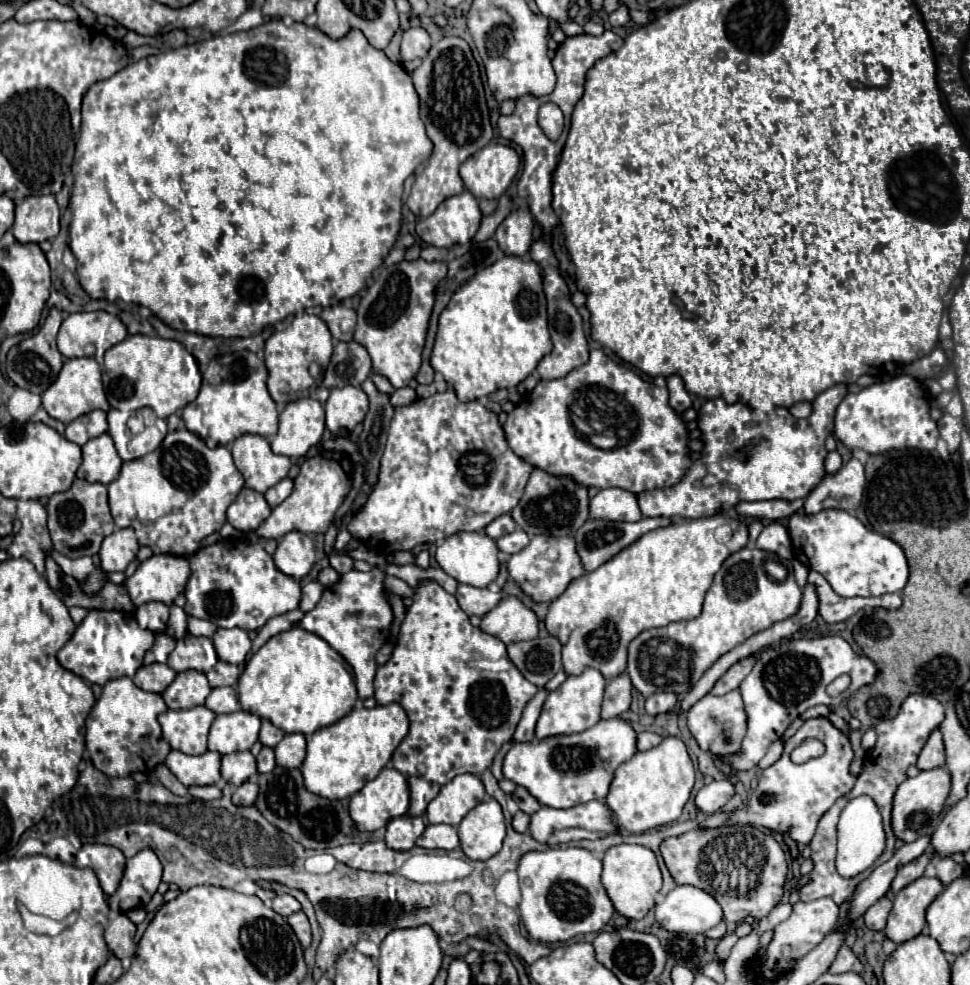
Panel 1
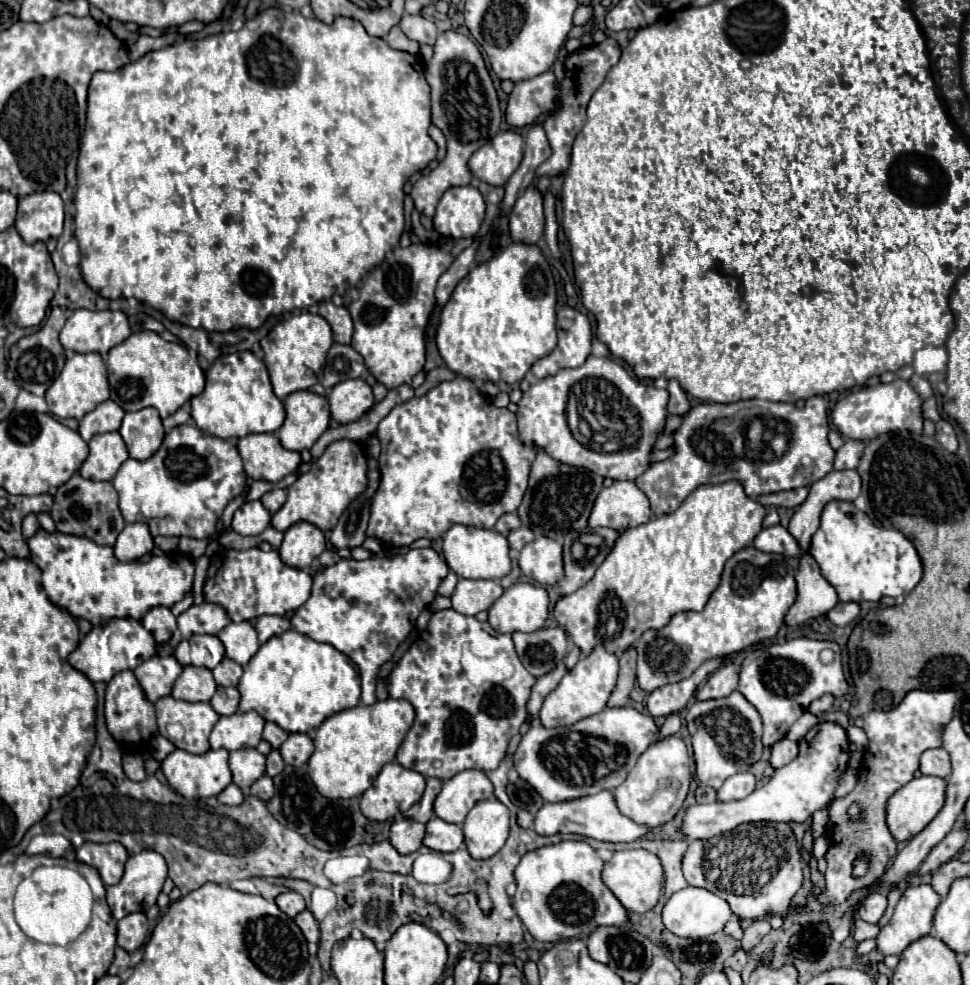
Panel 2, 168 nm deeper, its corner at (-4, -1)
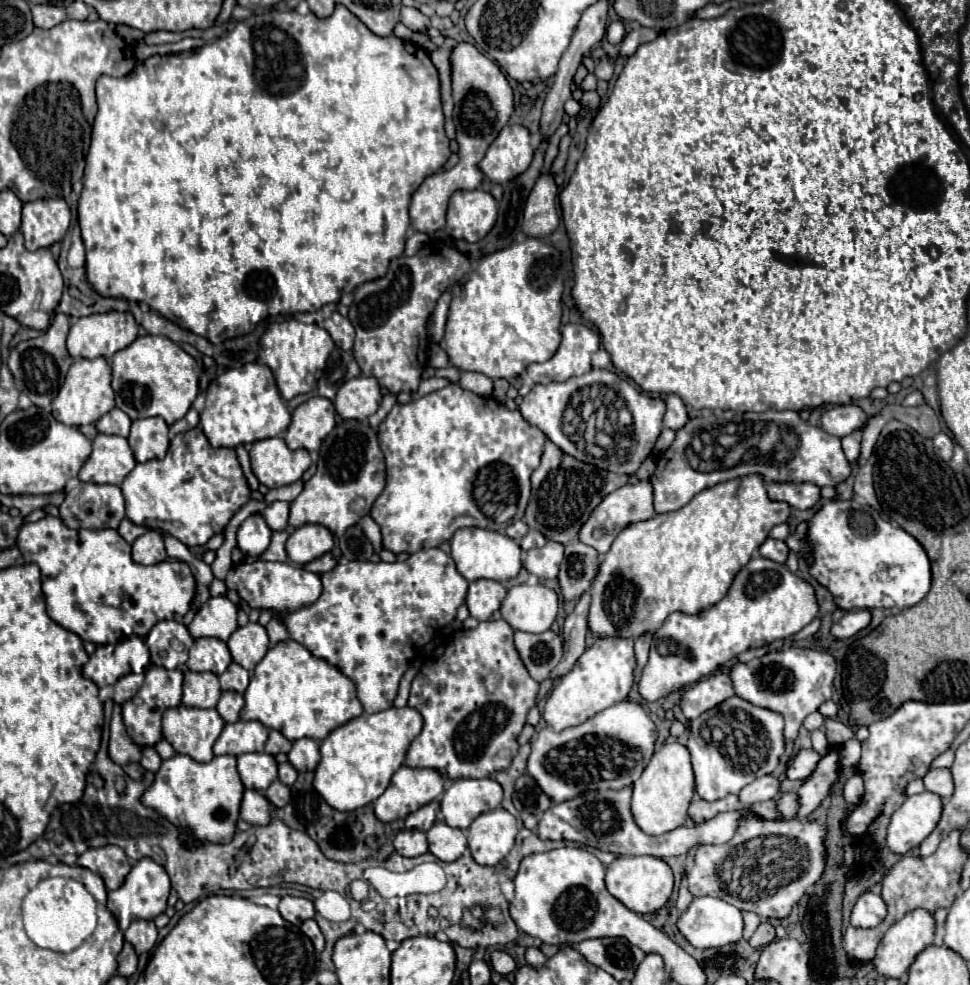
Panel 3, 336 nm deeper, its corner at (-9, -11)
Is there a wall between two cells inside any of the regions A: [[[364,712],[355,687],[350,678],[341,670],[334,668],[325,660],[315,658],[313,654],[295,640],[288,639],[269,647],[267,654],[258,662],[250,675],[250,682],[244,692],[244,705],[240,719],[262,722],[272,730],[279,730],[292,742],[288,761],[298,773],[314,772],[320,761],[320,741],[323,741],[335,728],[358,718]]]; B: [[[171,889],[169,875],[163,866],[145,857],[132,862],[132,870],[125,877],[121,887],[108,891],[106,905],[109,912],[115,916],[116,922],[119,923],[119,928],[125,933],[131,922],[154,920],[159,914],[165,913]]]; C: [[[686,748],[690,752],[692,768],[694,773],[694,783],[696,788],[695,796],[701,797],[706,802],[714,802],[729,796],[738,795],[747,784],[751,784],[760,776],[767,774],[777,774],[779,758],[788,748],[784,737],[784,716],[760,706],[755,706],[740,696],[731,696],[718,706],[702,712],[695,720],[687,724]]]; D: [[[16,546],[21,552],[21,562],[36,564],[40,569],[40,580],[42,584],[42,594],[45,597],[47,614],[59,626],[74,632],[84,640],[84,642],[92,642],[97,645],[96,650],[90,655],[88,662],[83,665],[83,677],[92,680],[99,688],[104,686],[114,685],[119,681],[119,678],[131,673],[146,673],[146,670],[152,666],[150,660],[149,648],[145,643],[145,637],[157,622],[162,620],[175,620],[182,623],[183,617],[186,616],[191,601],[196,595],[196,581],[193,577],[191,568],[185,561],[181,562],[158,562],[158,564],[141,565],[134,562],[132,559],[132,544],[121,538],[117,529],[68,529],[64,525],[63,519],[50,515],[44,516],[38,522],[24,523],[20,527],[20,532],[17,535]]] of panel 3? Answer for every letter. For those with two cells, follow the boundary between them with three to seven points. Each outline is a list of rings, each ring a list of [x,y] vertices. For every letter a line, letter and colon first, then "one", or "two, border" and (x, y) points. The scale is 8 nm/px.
A: two, border (318, 742), (311, 737), (301, 737), (292, 743)
B: one
C: one
D: two, border (144, 638), (142, 636), (131, 636), (112, 644), (97, 646)

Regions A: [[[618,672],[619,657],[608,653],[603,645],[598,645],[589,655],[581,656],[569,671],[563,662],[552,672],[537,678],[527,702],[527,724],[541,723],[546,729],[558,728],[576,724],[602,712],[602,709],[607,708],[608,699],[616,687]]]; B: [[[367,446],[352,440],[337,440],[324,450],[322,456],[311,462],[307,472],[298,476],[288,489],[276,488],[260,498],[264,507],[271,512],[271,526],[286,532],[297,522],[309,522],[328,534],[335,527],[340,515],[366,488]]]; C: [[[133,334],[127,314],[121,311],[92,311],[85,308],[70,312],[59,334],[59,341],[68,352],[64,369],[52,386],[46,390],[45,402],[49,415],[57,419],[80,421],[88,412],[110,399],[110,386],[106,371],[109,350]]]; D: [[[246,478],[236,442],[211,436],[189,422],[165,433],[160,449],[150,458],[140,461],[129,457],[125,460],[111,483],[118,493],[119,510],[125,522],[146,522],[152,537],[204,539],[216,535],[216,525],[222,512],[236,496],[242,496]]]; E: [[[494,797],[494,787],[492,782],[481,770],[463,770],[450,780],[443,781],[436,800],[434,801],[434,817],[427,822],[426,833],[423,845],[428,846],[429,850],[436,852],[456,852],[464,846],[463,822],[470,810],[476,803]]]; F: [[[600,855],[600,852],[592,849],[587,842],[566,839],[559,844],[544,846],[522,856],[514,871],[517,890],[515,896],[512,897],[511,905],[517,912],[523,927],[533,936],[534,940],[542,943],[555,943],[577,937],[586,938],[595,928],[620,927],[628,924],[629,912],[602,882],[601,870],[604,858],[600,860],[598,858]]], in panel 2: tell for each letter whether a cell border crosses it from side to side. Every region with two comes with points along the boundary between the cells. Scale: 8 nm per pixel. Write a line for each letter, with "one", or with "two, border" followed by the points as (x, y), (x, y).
A: two, border (566, 670), (557, 685), (542, 700), (538, 713), (539, 722)
B: two, border (287, 490), (285, 501), (271, 514)
C: two, border (68, 354), (71, 352), (87, 353), (95, 351), (105, 360)
D: one
E: two, border (434, 816), (448, 821), (462, 825)
F: one

